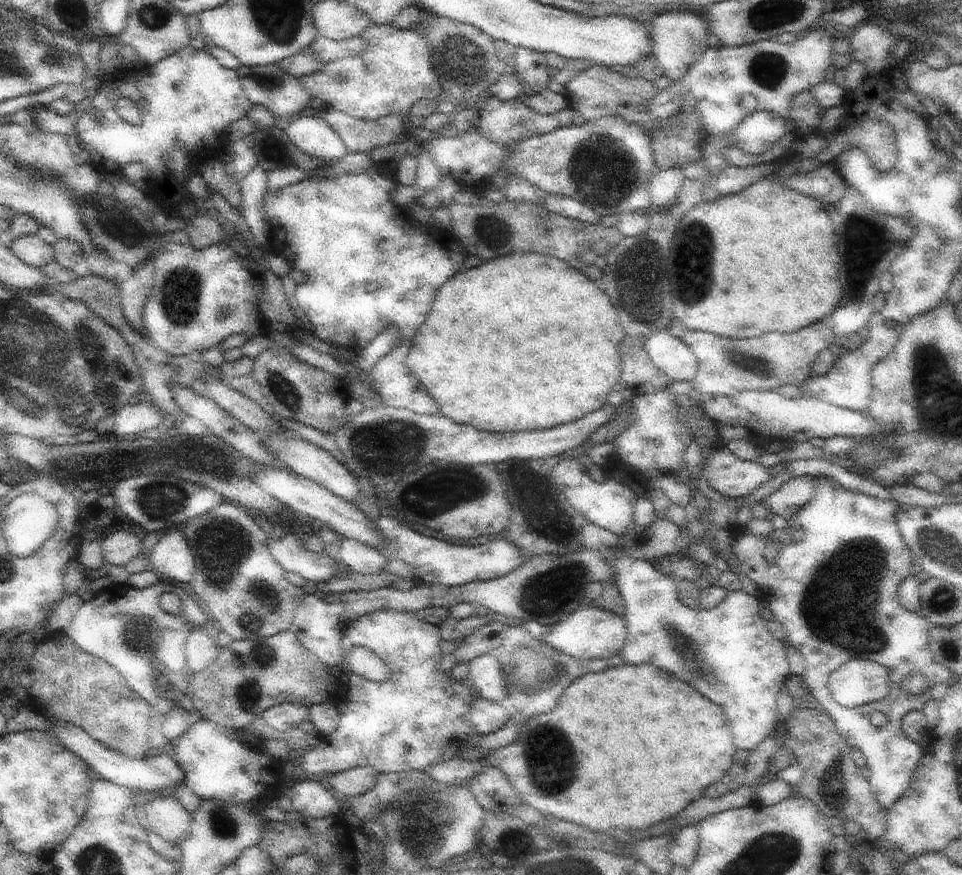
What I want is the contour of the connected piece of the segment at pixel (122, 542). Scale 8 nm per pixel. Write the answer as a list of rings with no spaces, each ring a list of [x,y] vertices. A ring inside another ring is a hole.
[[[123,529],[112,531],[103,539],[103,555],[106,562],[110,564],[124,567],[143,550],[143,541]]]

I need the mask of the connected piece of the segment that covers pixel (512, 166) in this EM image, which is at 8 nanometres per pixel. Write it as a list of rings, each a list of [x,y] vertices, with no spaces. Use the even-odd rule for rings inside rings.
[[[612,115],[569,128],[558,127],[554,132],[519,142],[505,166],[510,175],[521,176],[550,194],[582,201],[600,216],[618,216],[624,211],[647,213],[653,208],[650,181],[659,171],[649,130]]]

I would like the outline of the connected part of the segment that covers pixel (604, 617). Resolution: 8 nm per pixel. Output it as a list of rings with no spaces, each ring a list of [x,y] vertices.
[[[587,607],[575,610],[566,620],[560,621],[543,636],[556,651],[577,659],[606,659],[620,654],[627,641],[628,627],[625,617],[602,607]]]

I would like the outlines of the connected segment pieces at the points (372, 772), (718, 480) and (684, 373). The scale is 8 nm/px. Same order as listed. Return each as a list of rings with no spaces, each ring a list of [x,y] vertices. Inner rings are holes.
[[[371,766],[356,767],[344,772],[334,773],[327,778],[327,784],[341,792],[345,797],[362,796],[372,790],[377,783],[379,772]]]
[[[727,446],[715,448],[702,463],[702,478],[727,498],[744,498],[772,478],[769,468],[758,461],[745,461]]]
[[[668,328],[651,333],[645,340],[645,349],[671,381],[691,381],[696,376],[699,365],[696,355],[681,338],[670,334]]]

